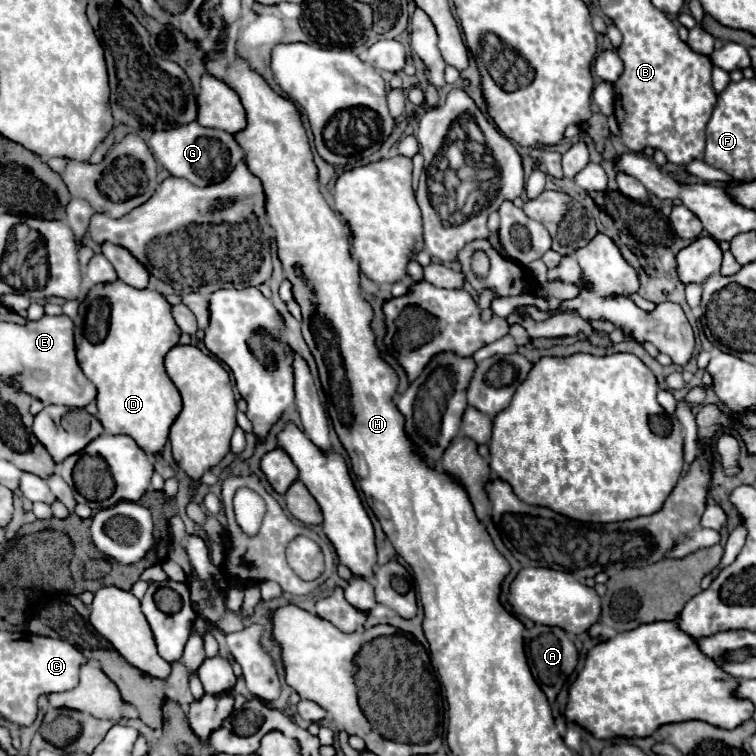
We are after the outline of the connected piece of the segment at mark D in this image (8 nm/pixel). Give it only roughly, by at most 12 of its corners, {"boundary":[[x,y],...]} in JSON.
{"boundary":[[90,287],[74,325],[98,419],[160,453],[182,335],[154,289]]}

